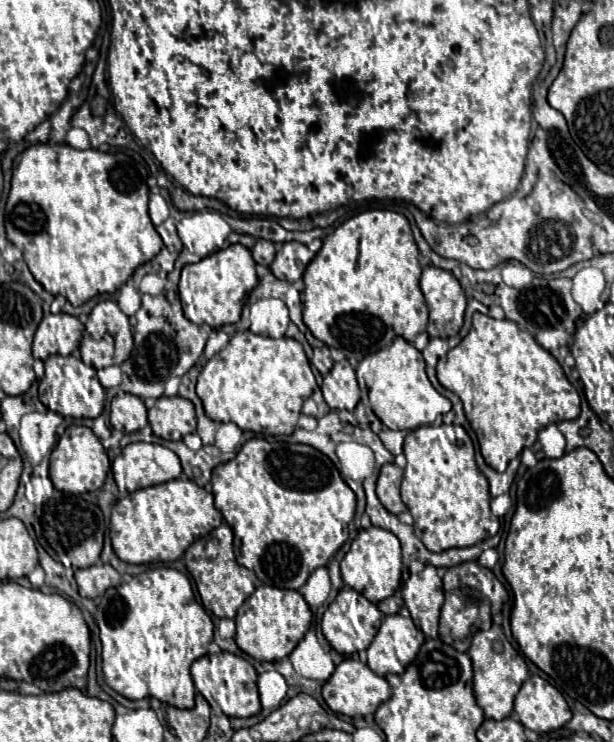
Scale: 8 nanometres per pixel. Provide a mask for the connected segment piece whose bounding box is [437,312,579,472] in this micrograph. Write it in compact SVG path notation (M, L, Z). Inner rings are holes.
M475 312L469 334L461 340L461 344L447 352L445 362L443 358L439 360L437 378L443 388L455 392L461 398L467 420L477 434L481 454L485 462L497 472L505 472L509 462L517 458L523 448L533 446L537 432L549 422L557 424L579 416L579 394L567 380L559 362L547 350L543 350L529 332L521 330L511 320L495 320L491 316Z

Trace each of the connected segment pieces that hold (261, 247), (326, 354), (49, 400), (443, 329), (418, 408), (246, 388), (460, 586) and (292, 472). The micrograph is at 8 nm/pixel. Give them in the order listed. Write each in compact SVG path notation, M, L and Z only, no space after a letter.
M259 238L257 242L255 242L255 246L253 246L253 260L257 262L257 264L261 264L261 266L271 266L271 262L273 262L273 258L275 258L275 244L271 242L271 240L263 240L263 238Z
M323 346L322 348L315 348L313 350L313 358L311 364L321 373L327 373L333 366L333 361L330 358L330 348Z
M51 356L45 360L45 376L39 382L39 400L53 412L71 418L97 418L103 412L105 390L95 368L83 364L77 356Z
M427 266L421 274L421 290L429 306L427 334L431 338L457 336L467 306L467 296L451 272Z
M397 336L391 346L368 354L359 363L356 377L361 391L360 401L373 408L377 418L391 430L413 430L417 426L431 424L437 416L451 410L451 402L431 386L421 352L401 336Z
M249 330L237 332L231 336L229 344L215 354L201 370L197 378L197 396L203 402L205 414L215 422L235 422L241 430L251 430L252 433L271 435L290 435L297 428L297 418L303 402L317 388L315 374L311 364L303 352L303 346L293 338L265 338L257 336Z
M463 562L447 570L443 576L443 590L445 602L441 608L441 622L439 622L439 638L445 644L451 644L459 652L467 652L473 632L485 630L491 626L491 616L507 600L507 592L503 584L495 578L489 568L481 568L477 562Z
M251 438L241 446L233 460L213 468L211 486L215 508L223 514L225 522L241 540L241 566L253 570L267 586L299 590L307 582L309 574L315 568L325 566L327 560L349 538L349 522L355 516L355 494L343 482L335 464L325 454L307 444Z

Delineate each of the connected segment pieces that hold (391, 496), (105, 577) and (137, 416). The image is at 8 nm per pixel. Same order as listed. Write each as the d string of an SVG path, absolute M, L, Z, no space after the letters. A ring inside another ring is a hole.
M383 464L379 470L377 478L377 496L381 504L391 512L391 514L401 514L407 510L399 496L399 486L401 486L403 470L395 464Z
M93 564L89 568L75 570L74 578L79 586L79 594L85 598L97 598L107 588L121 584L121 576L111 564Z
M119 392L111 400L111 426L119 432L135 432L147 424L147 408L139 396Z

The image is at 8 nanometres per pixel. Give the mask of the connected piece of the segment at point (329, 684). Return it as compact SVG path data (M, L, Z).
M345 658L341 664L337 664L335 672L323 684L321 692L323 692L325 704L333 712L345 714L345 716L351 716L351 718L353 716L373 714L381 702L391 698L391 686L387 684L387 680L383 676L377 676L367 664L363 664L363 662L355 660L355 658Z

